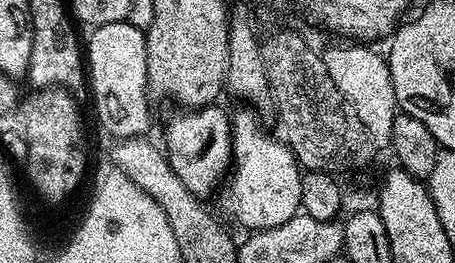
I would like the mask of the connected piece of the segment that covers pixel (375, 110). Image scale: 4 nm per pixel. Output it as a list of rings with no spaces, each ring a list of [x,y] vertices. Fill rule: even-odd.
[[[344,44],[323,51],[329,76],[341,94],[350,102],[361,124],[370,132],[375,147],[387,147],[393,136],[393,124],[398,113],[393,81],[390,80],[387,59],[362,44]]]

